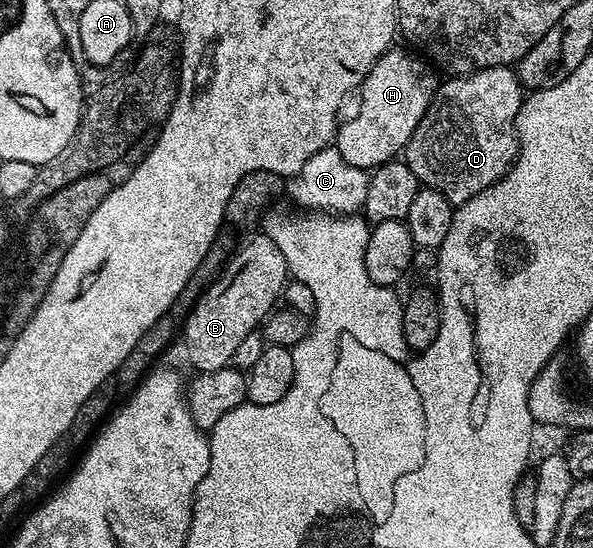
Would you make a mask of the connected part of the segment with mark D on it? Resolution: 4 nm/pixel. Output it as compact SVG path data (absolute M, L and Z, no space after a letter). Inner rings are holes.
M510 66L485 68L479 72L471 72L468 76L454 76L450 78L447 84L446 81L439 83L438 91L434 93L434 98L430 101L424 118L420 118L420 126L416 126L415 132L404 149L404 162L412 170L412 174L416 174L419 185L436 189L440 194L444 194L444 198L448 198L450 204L457 206L468 202L468 198L480 194L480 190L484 190L488 186L492 186L496 181L501 180L509 168L514 165L514 157L517 156L520 147L518 143L518 111L522 109L523 99L524 89L522 83L518 81L517 71Z

